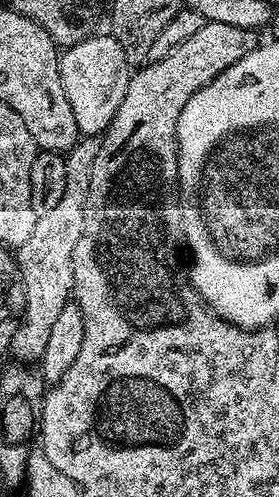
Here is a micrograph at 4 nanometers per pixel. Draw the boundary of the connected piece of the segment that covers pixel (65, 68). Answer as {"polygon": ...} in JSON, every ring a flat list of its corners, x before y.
{"polygon":[[95,34,88,35,86,40,77,42,71,48,62,49,59,57,59,69,61,70,61,86,65,86,65,98,69,98,69,106,73,110,73,118,77,118,77,126,79,127,80,133,82,133,84,137,102,137,117,114,117,106,121,106,121,101,125,99,125,90,129,90,129,82,133,75,133,65,125,58,125,50,121,50,121,42,117,42,114,36,110,34,104,34,104,36,95,36]]}

